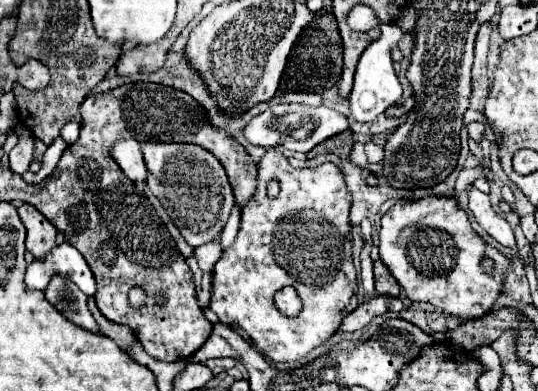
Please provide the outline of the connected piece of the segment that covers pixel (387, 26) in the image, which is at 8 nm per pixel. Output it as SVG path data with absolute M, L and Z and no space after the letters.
M382 23L380 29L382 29L382 35L376 41L372 41L360 55L360 61L354 73L354 87L348 95L350 113L360 123L374 121L380 113L384 113L390 105L398 103L402 97L402 85L398 83L398 77L392 65L392 57L390 57L390 49L398 45L402 31L398 29L398 25L392 25L392 23Z

